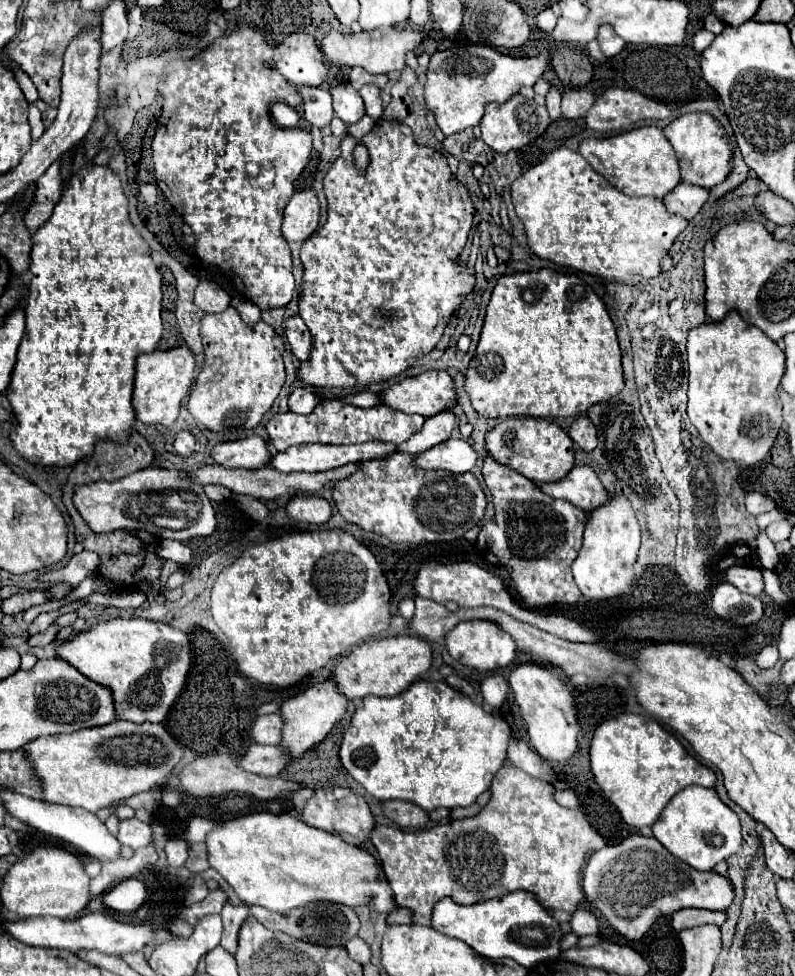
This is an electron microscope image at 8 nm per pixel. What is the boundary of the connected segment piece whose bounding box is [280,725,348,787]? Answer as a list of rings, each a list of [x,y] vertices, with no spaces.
[[[336,725],[322,743],[308,749],[304,755],[292,759],[280,775],[286,779],[302,781],[306,787],[312,787],[312,785],[320,787],[320,783],[326,783],[326,787],[348,785],[346,771],[338,757],[340,739],[342,739],[342,733],[340,733],[340,727]]]

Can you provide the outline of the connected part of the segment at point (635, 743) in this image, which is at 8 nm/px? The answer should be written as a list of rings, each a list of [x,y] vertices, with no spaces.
[[[627,711],[606,719],[596,729],[590,745],[590,763],[604,795],[618,807],[622,819],[638,829],[654,825],[666,803],[684,787],[714,787],[716,783],[716,773],[688,755],[682,743],[658,721]]]

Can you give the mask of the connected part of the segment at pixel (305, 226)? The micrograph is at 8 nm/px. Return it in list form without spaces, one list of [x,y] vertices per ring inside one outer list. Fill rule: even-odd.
[[[306,189],[294,193],[284,209],[284,223],[282,223],[284,239],[288,239],[288,243],[308,239],[316,231],[318,221],[320,221],[320,201],[316,197],[316,191]]]

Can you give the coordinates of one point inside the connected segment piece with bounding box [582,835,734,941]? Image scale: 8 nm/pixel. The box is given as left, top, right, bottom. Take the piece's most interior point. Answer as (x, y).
(634, 883)

